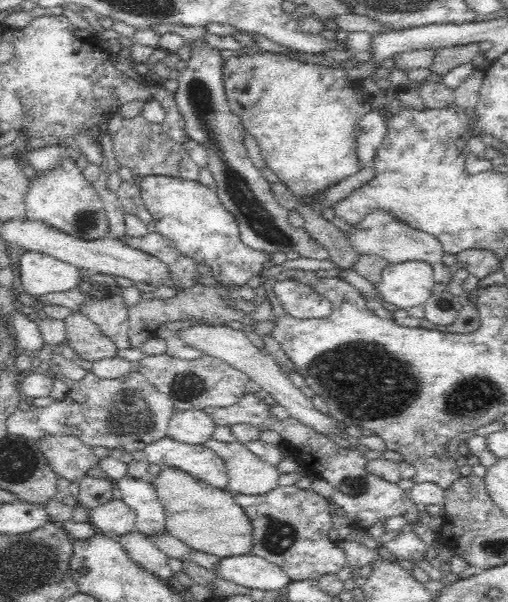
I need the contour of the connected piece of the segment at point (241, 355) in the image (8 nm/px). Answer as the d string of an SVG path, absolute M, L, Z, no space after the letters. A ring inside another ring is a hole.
M198 324L178 331L176 336L184 341L184 344L200 351L200 355L207 355L218 360L224 361L232 367L238 368L243 371L250 380L256 381L261 389L270 393L274 401L284 407L290 415L290 418L300 421L303 425L310 427L320 434L335 433L337 424L333 417L326 417L320 411L316 411L313 403L308 397L294 386L290 378L276 366L274 358L266 350L256 348L250 340L248 334L243 330L236 330L230 326L212 326L208 324Z

